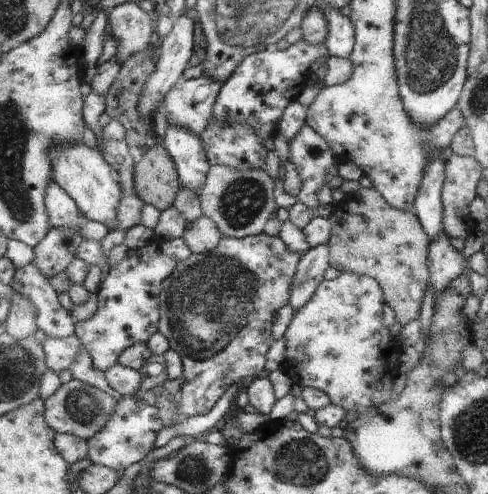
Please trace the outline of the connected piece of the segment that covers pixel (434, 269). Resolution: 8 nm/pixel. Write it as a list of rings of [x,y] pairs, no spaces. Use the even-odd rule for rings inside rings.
[[[446,234],[431,241],[429,263],[430,286],[433,288],[434,297],[447,290],[451,280],[467,272],[467,258],[453,248]]]

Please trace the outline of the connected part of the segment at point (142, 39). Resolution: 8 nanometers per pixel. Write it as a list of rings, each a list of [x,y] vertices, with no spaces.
[[[128,2],[108,13],[109,33],[118,44],[117,54],[122,59],[129,58],[147,48],[157,48],[156,13],[145,12],[139,2]]]

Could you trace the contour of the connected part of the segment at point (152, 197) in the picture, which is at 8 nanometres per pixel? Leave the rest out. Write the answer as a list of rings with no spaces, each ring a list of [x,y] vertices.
[[[152,143],[144,150],[144,154],[136,164],[133,172],[133,189],[145,203],[155,206],[161,213],[174,206],[176,197],[181,190],[181,178],[174,159],[163,144]]]

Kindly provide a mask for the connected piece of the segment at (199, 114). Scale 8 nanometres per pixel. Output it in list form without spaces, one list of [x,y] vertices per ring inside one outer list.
[[[209,76],[180,80],[165,97],[168,124],[189,128],[202,136],[223,85]]]

